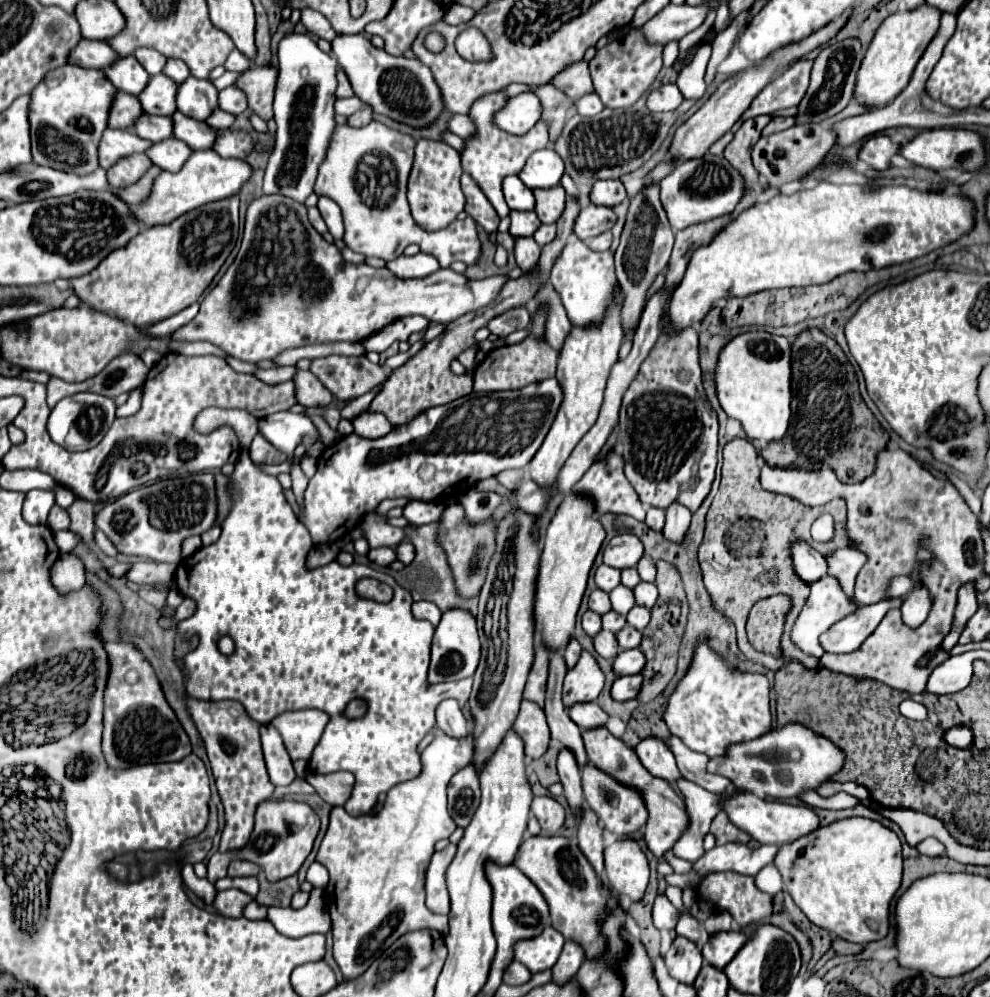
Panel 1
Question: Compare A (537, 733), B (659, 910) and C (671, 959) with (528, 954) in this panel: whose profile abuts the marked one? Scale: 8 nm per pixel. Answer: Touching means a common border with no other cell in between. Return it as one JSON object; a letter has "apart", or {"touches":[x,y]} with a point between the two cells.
{"A":"apart","B":"apart","C":"apart"}

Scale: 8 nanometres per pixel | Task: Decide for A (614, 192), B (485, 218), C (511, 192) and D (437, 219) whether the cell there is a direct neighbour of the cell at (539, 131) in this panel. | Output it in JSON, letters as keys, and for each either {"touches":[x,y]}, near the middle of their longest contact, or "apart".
{"A":"apart","B":{"touches":[483,193]},"C":{"touches":[503,193]},"D":{"touches":[460,163]}}

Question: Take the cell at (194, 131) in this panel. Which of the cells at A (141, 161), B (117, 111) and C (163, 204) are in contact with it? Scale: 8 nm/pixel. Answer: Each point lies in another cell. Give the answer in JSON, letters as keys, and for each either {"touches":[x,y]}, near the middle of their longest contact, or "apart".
{"A":"apart","B":"apart","C":{"touches":[203,149]}}

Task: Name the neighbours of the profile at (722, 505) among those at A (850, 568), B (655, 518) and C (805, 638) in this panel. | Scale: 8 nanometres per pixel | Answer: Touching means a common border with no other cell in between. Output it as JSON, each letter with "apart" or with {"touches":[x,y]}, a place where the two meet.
{"A":{"touches":[839,548]},"B":"apart","C":{"touches":[805,603]}}

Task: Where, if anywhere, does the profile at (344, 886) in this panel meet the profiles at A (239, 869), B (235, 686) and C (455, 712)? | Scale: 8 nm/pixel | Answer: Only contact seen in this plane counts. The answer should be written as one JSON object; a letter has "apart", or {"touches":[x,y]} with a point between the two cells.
{"A":"apart","B":{"touches":[409,779]},"C":{"touches":[453,735]}}

